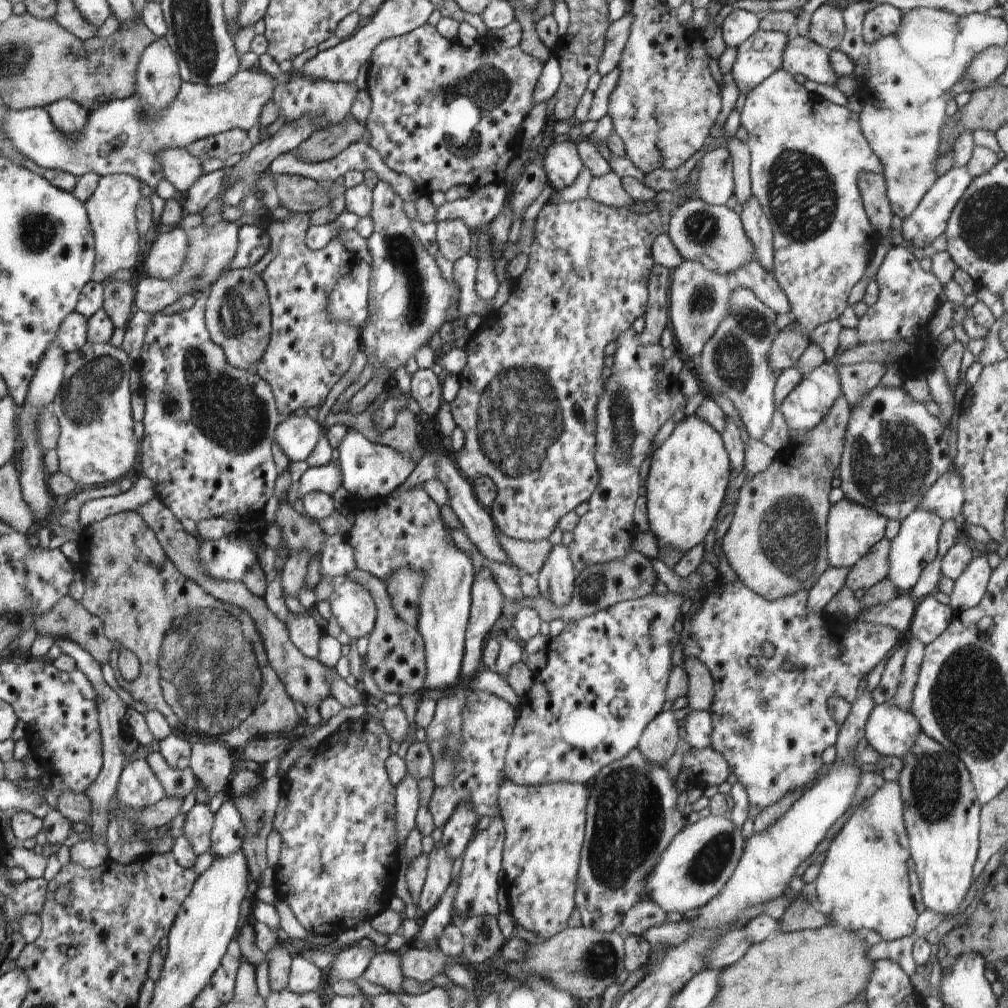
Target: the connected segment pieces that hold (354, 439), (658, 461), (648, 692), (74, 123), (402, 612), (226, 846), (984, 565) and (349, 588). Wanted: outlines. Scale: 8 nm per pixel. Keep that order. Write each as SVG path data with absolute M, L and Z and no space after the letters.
M353 429L339 444L338 454L343 474L342 486L352 497L361 500L384 498L388 493L396 491L417 465L408 453L404 454L389 446L372 443L362 433Z
M698 415L676 424L672 434L651 453L647 488L647 515L656 540L665 549L686 553L716 525L716 516L731 480L729 458L721 434Z
M655 592L639 599L617 602L608 608L599 610L590 616L580 620L568 621L564 629L556 637L552 637L546 647L546 666L536 673L536 680L528 689L528 692L521 698L520 714L516 719L514 730L509 742L505 756L504 776L509 781L520 786L547 785L553 782L567 782L586 784L594 778L607 764L624 758L632 749L637 748L638 741L648 723L658 716L662 704L665 702L665 690L668 682L669 672L672 668L671 656L672 646L670 644L674 636L674 622L682 615L690 600L691 595L674 594L668 592L664 596Z
M60 99L45 109L54 126L68 136L80 135L90 119L90 112L70 99Z
M419 570L393 571L386 586L396 614L409 625L418 626L417 606L419 605L419 590L423 589L423 575Z
M226 798L213 819L209 851L216 857L235 853L241 848L247 830L234 803Z
M978 550L964 572L955 580L949 605L956 614L974 608L984 596L992 569L988 565L986 553Z
M351 580L338 581L329 596L331 616L351 638L368 636L375 627L377 608L372 595L362 585Z

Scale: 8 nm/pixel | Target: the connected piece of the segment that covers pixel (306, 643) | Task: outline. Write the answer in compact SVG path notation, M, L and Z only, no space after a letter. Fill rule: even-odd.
M290 612L290 620L287 622L290 630L291 641L309 658L316 659L318 654L318 642L325 635L320 630L316 620L309 613L305 616L295 616Z

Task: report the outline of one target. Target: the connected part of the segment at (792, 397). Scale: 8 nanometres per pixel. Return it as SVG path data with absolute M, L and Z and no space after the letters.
M824 361L810 373L803 374L803 379L790 391L778 409L783 414L790 431L807 432L821 424L840 395L842 391L837 368L832 362Z

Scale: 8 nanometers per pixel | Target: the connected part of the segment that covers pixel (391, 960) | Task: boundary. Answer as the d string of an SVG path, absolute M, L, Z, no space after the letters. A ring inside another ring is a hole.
M379 950L371 958L361 977L368 982L386 987L388 992L404 992L402 982L405 975L401 971L399 954L397 953Z

